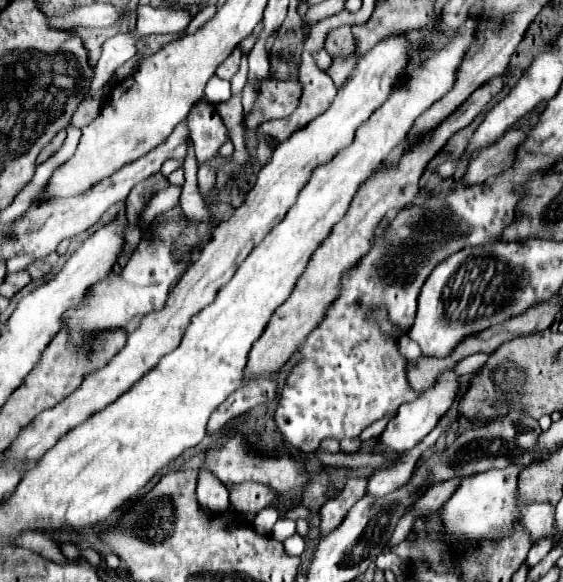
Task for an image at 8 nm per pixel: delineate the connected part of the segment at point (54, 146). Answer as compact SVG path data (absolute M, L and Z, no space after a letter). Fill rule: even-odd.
M65 129L65 131L59 131L59 133L53 137L53 141L51 141L51 143L49 143L49 145L47 145L47 147L41 151L41 155L37 157L37 165L41 165L41 163L43 163L47 157L51 157L51 155L53 155L53 153L55 153L55 151L57 151L61 145L63 145L65 137L67 137L67 129Z

